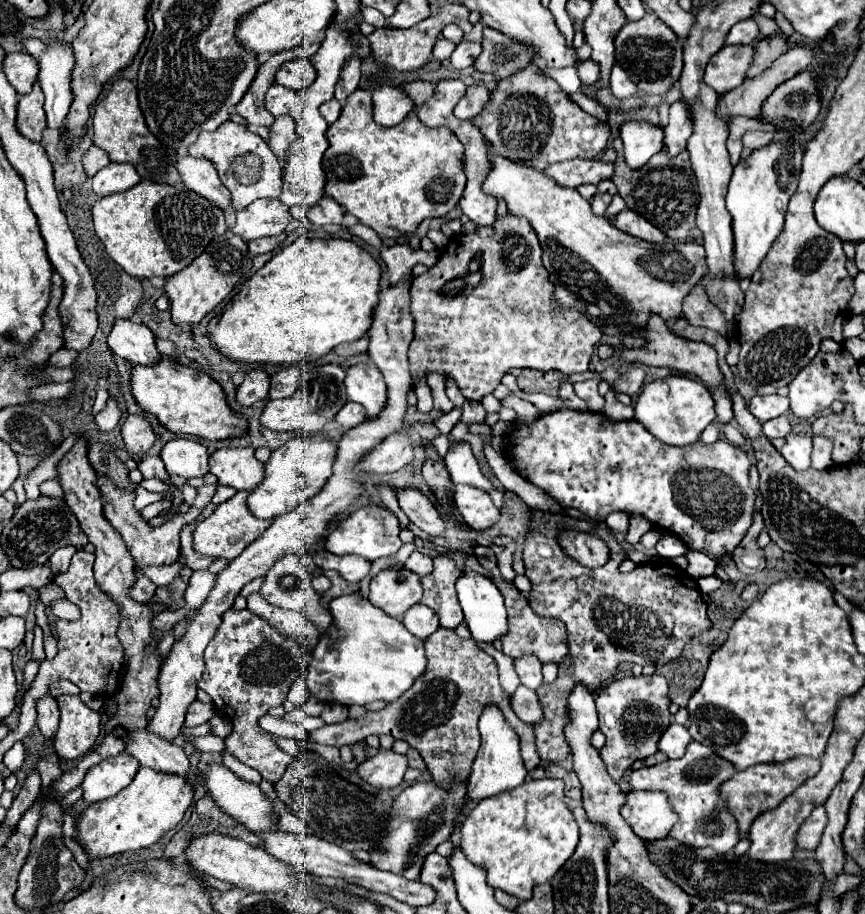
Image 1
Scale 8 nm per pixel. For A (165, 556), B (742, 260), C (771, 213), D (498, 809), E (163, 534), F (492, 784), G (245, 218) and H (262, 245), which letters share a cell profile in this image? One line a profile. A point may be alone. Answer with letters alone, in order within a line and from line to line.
A E
B C
D
F
G
H

